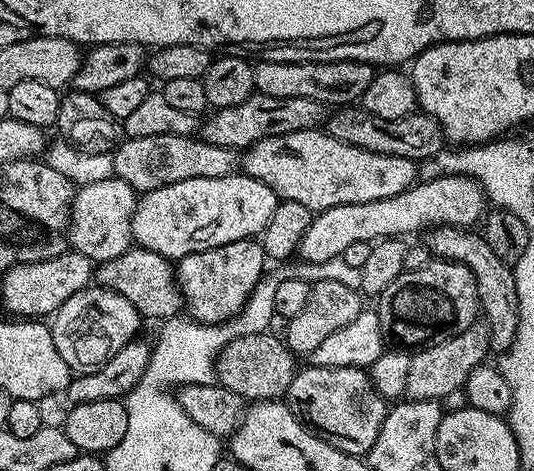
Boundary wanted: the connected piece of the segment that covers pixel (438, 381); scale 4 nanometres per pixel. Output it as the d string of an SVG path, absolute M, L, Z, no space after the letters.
M470 328L462 334L455 334L448 338L440 339L424 348L418 349L411 357L411 369L407 372L406 395L415 402L435 402L442 400L449 392L464 387L465 381L472 370L486 361L485 354L490 353L489 336L484 329Z

